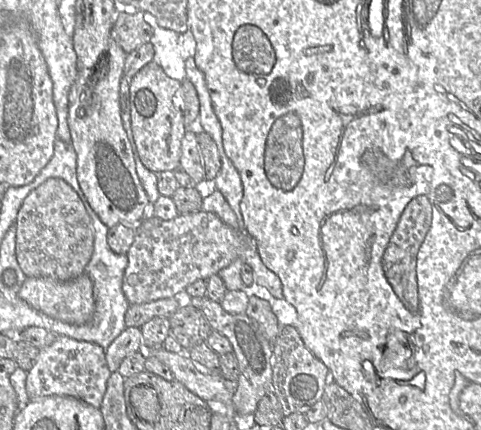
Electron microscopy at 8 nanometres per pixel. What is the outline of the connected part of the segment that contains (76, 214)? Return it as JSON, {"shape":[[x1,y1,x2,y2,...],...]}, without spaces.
{"shape":[[50,178,24,199,16,221,16,257,27,277,69,281,86,273,94,251,92,220,76,191,63,179]]}

